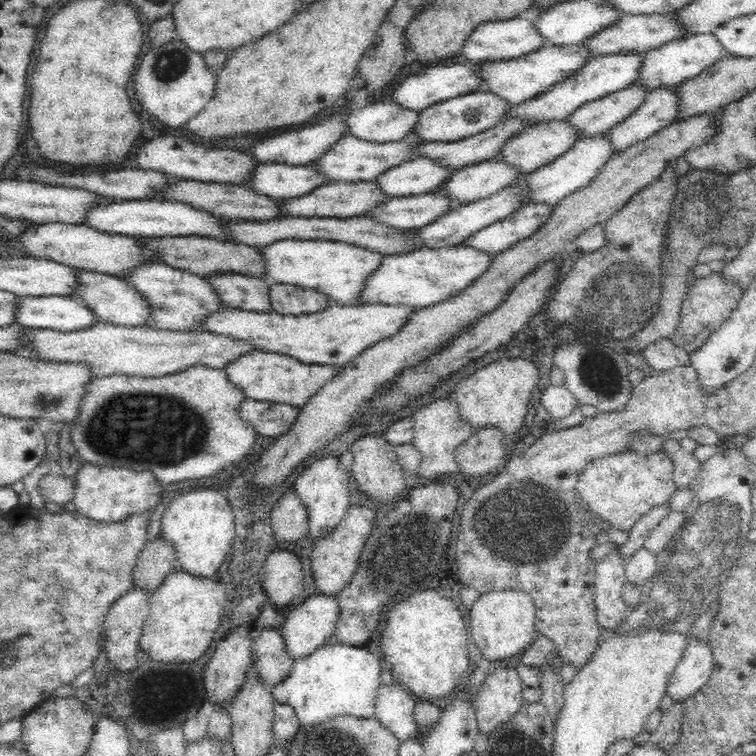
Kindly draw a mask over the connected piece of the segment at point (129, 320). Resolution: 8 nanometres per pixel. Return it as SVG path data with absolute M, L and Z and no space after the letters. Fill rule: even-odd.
M82 269L80 272L80 283L82 287L74 294L77 299L83 299L99 318L100 321L112 322L120 326L148 326L153 314L151 314L151 306L145 299L145 296L136 290L130 281L126 278L117 278L110 274L103 274L98 272L91 272Z

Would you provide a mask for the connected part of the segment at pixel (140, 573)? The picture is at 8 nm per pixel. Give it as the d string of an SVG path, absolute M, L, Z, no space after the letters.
M161 536L150 539L138 556L132 572L132 587L152 594L172 571L178 571L174 547Z

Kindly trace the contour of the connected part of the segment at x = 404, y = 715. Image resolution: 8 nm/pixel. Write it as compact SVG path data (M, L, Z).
M382 685L376 698L375 718L400 742L421 740L423 730L414 719L417 701L402 685Z

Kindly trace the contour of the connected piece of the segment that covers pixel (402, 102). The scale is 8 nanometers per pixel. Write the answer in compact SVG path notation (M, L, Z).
M464 64L432 65L426 66L415 75L406 77L402 84L398 84L398 88L394 88L394 92L388 94L387 99L397 102L402 108L422 111L449 98L456 98L473 92L484 92L486 88L486 81L481 78L477 70L467 68Z

